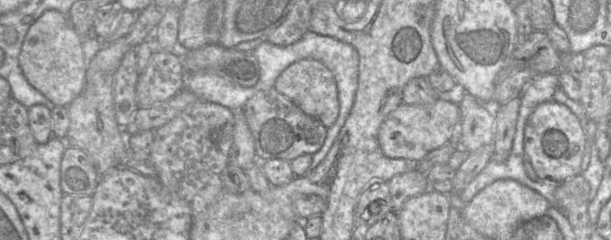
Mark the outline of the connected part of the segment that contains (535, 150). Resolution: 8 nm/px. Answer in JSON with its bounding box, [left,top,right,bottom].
[524,100,586,183]

